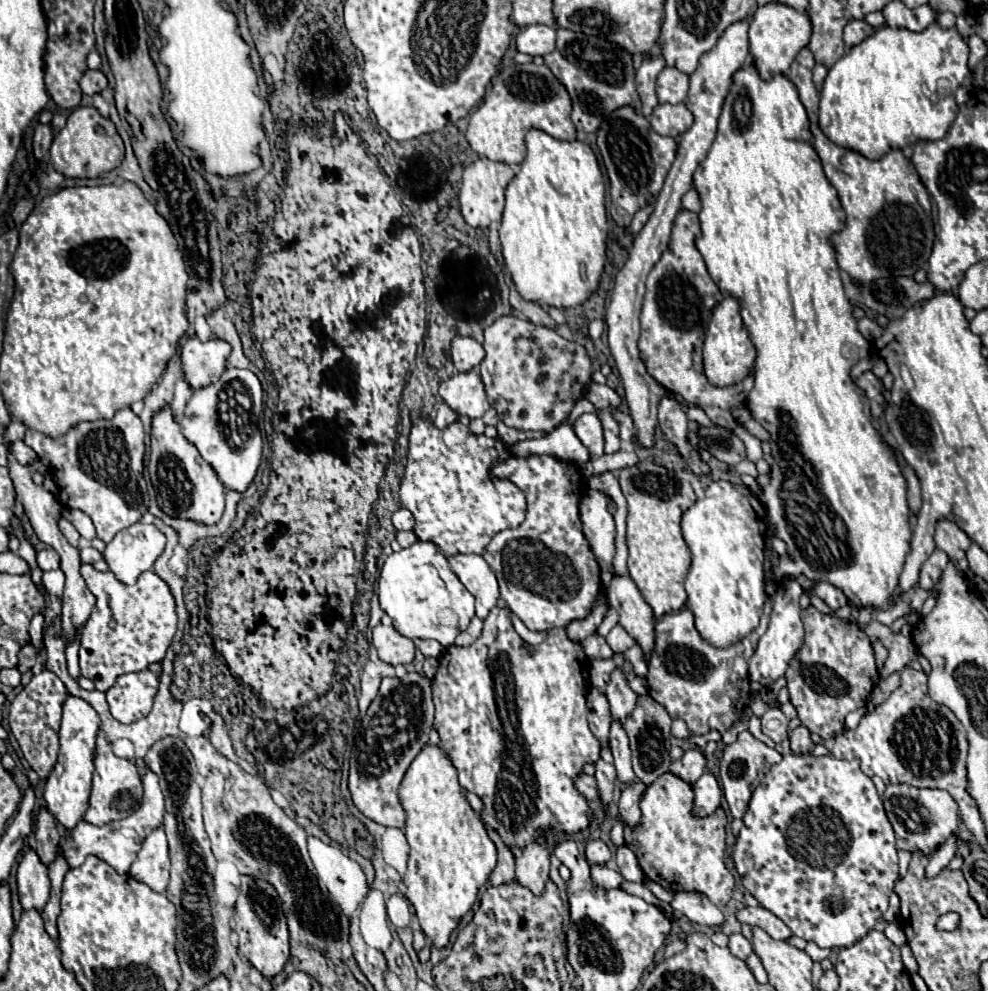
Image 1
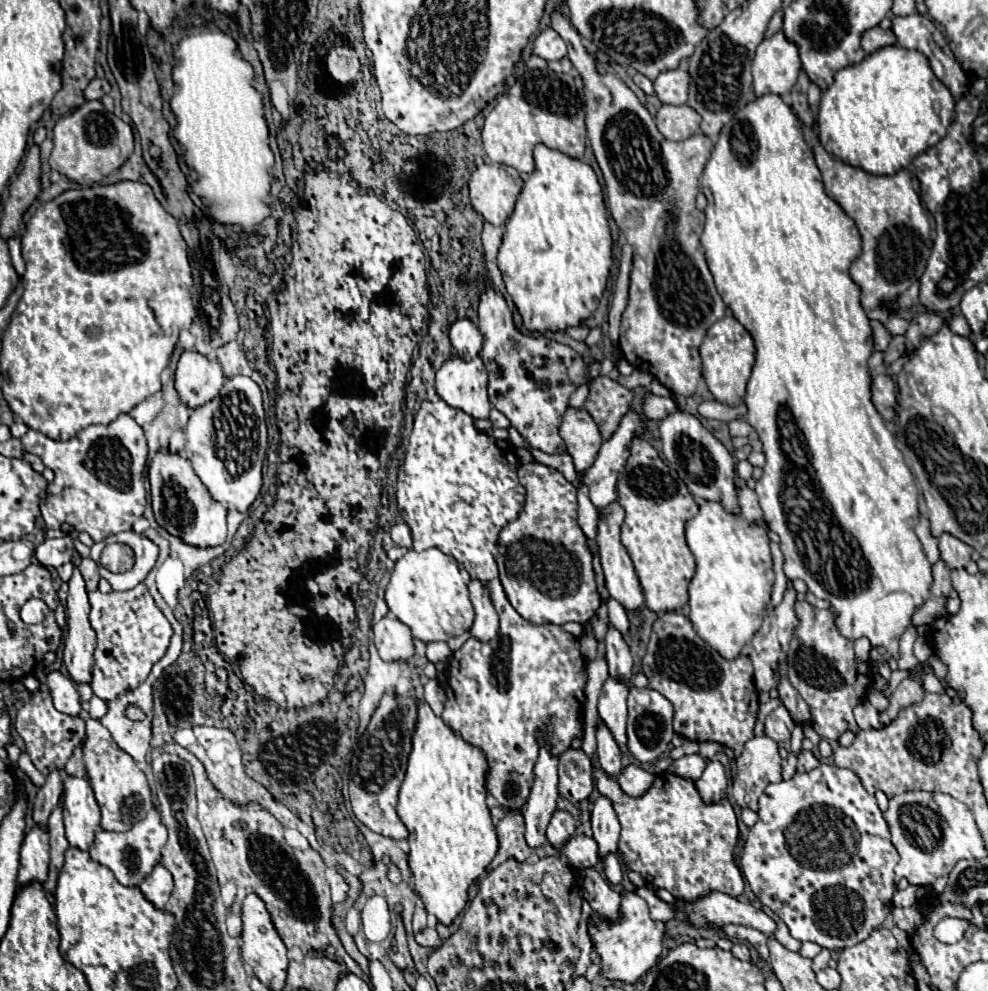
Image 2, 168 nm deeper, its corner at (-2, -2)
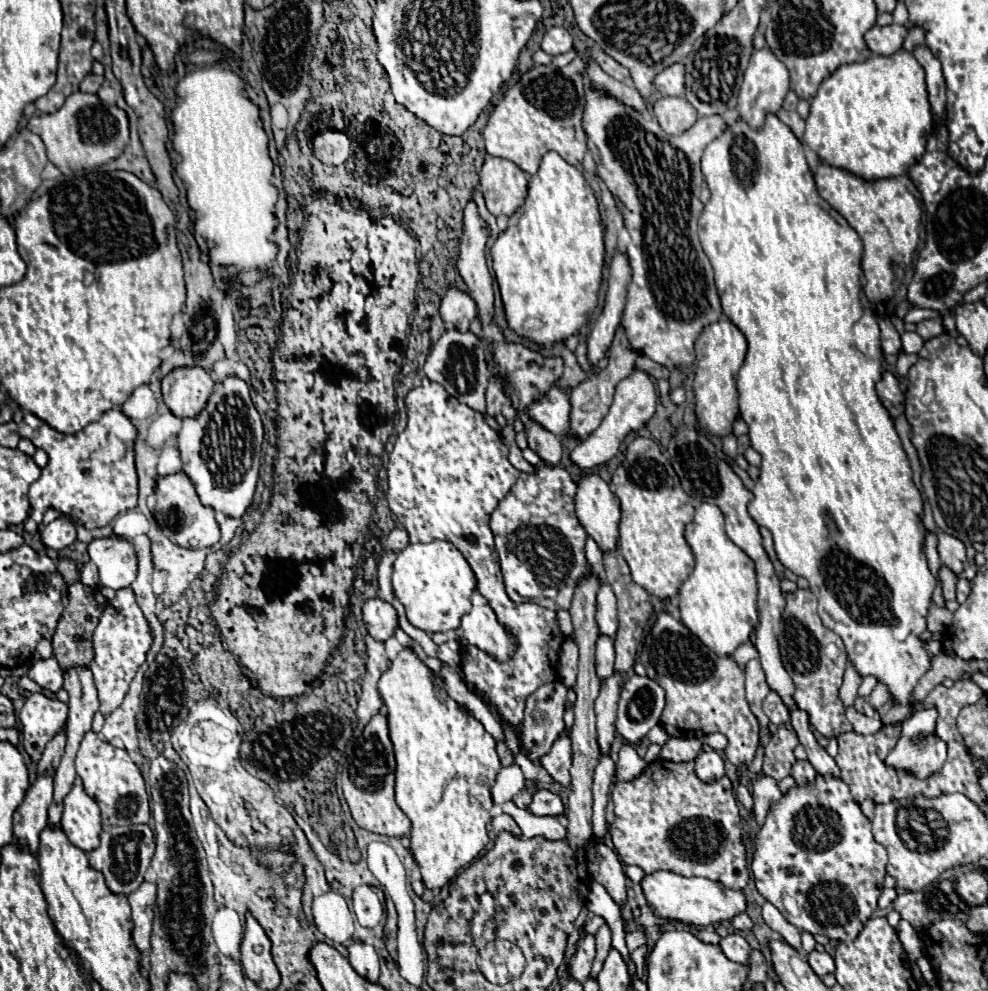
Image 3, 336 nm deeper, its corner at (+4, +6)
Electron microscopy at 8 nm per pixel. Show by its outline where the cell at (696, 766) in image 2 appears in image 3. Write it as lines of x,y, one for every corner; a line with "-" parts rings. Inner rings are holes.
670,737
660,751
662,759
682,763
682,761
692,761
702,749
700,739
696,737

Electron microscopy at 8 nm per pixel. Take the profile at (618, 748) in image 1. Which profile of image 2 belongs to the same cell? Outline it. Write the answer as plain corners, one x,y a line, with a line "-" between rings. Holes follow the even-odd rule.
608,677
608,681
602,687
600,699
598,699
598,713
606,727
612,731
620,751
628,751
626,745
626,695
628,685
614,681

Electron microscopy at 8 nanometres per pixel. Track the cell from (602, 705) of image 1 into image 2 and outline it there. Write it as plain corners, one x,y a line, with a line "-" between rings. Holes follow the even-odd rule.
602,723
598,725
598,731
596,731
596,739
598,739
598,757
600,757
600,765
606,773
612,773
612,775
620,775
622,773
622,765
620,765
620,759
622,759
622,753
610,733
610,729

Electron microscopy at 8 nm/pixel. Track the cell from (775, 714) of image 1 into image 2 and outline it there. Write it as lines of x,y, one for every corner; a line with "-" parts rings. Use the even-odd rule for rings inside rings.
780,705
778,709
774,709
766,721
764,721
764,735
774,739
776,743
784,743
790,739
790,731
792,731
792,719
790,713
784,705

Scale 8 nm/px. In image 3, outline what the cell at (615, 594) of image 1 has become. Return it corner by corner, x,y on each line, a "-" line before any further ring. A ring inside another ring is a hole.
582,473
574,497
576,517
602,551
616,549
620,503
608,483
596,473

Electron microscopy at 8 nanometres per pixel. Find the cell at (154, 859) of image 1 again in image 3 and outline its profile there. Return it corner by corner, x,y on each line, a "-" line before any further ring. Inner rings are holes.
142,883
134,893
128,895
132,909
132,939
140,951
140,961
150,953
150,931
152,931
152,907
156,901
156,883

